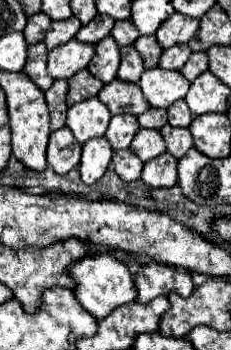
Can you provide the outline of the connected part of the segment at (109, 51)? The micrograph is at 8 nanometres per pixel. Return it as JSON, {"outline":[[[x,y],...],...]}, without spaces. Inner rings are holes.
{"outline":[[[112,37],[102,39],[100,43],[96,43],[96,53],[92,57],[92,61],[88,63],[88,71],[102,79],[104,83],[116,79],[120,67],[120,51],[118,51],[118,43]]]}

